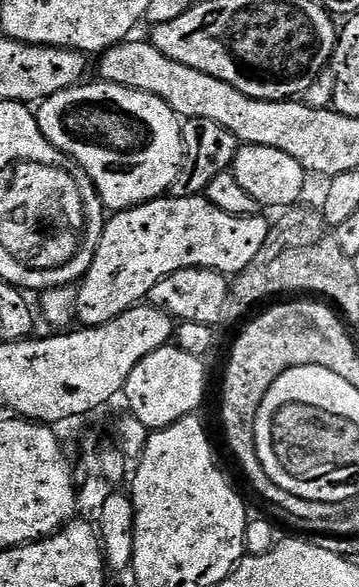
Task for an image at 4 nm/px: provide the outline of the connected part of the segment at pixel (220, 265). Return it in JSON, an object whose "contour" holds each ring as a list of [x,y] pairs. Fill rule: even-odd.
{"contour":[[[169,194],[159,200],[148,200],[145,204],[140,204],[134,208],[126,208],[124,212],[112,213],[108,218],[110,220],[106,222],[105,229],[101,232],[101,241],[98,242],[97,248],[95,247],[93,252],[93,265],[91,265],[89,272],[83,278],[83,283],[76,289],[77,310],[75,316],[78,321],[82,320],[80,323],[85,326],[106,324],[106,322],[113,320],[116,316],[122,316],[129,308],[136,308],[138,304],[148,297],[149,292],[160,280],[175,274],[177,271],[187,270],[188,268],[207,268],[224,274],[241,272],[251,262],[251,258],[255,258],[255,254],[259,254],[259,250],[263,250],[263,242],[267,242],[271,227],[270,221],[265,221],[266,217],[264,215],[232,216],[223,210],[219,210],[210,200],[205,199],[204,195],[174,196]]]}

